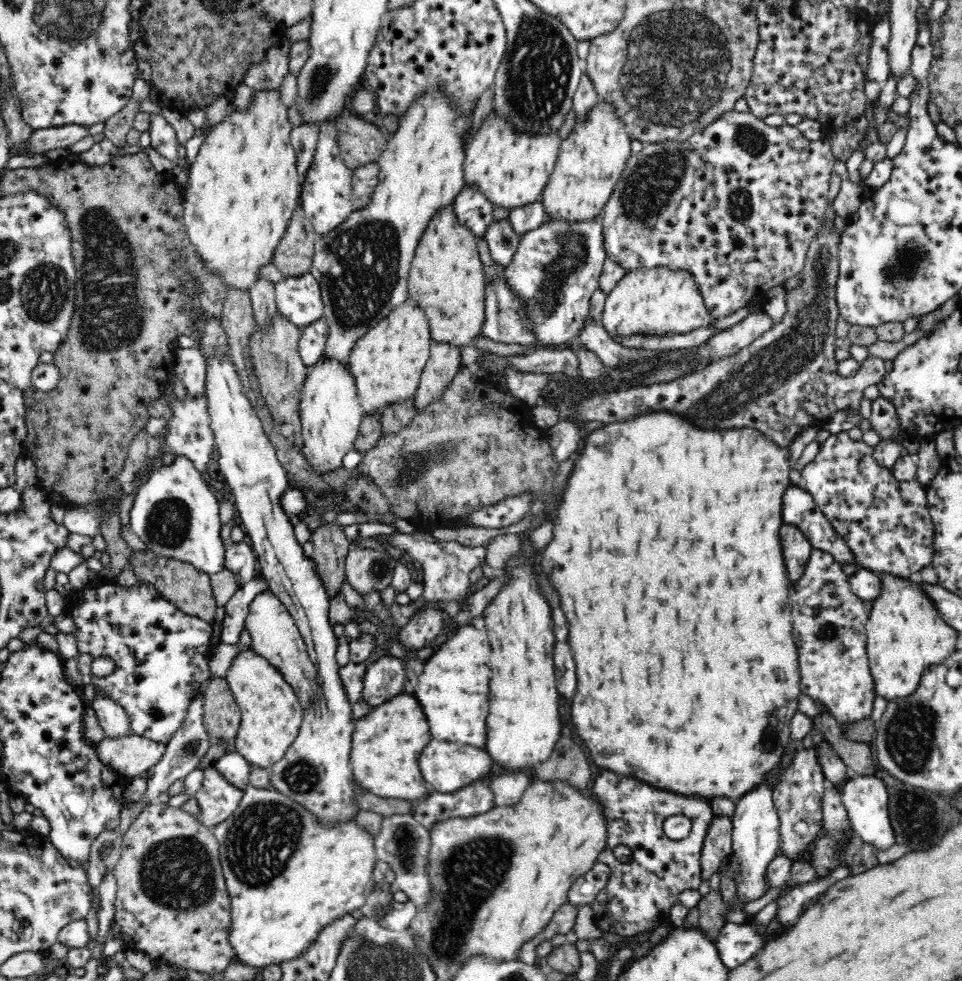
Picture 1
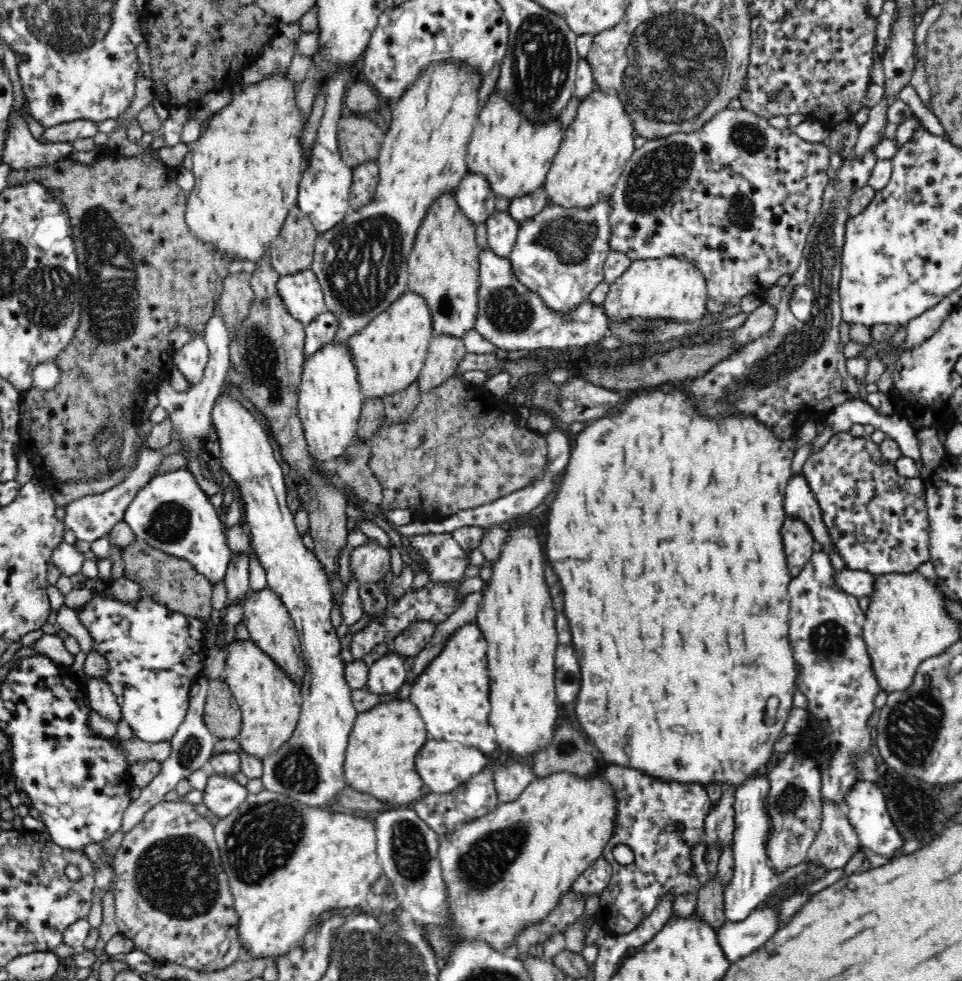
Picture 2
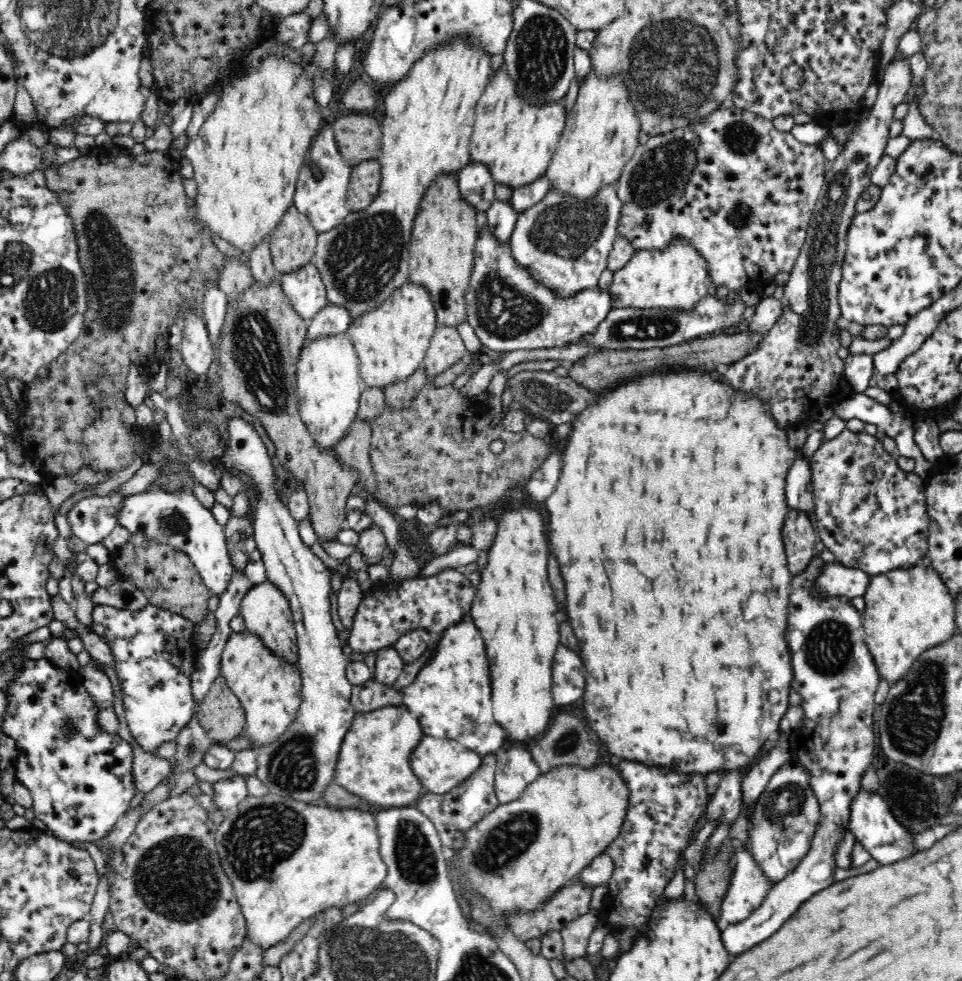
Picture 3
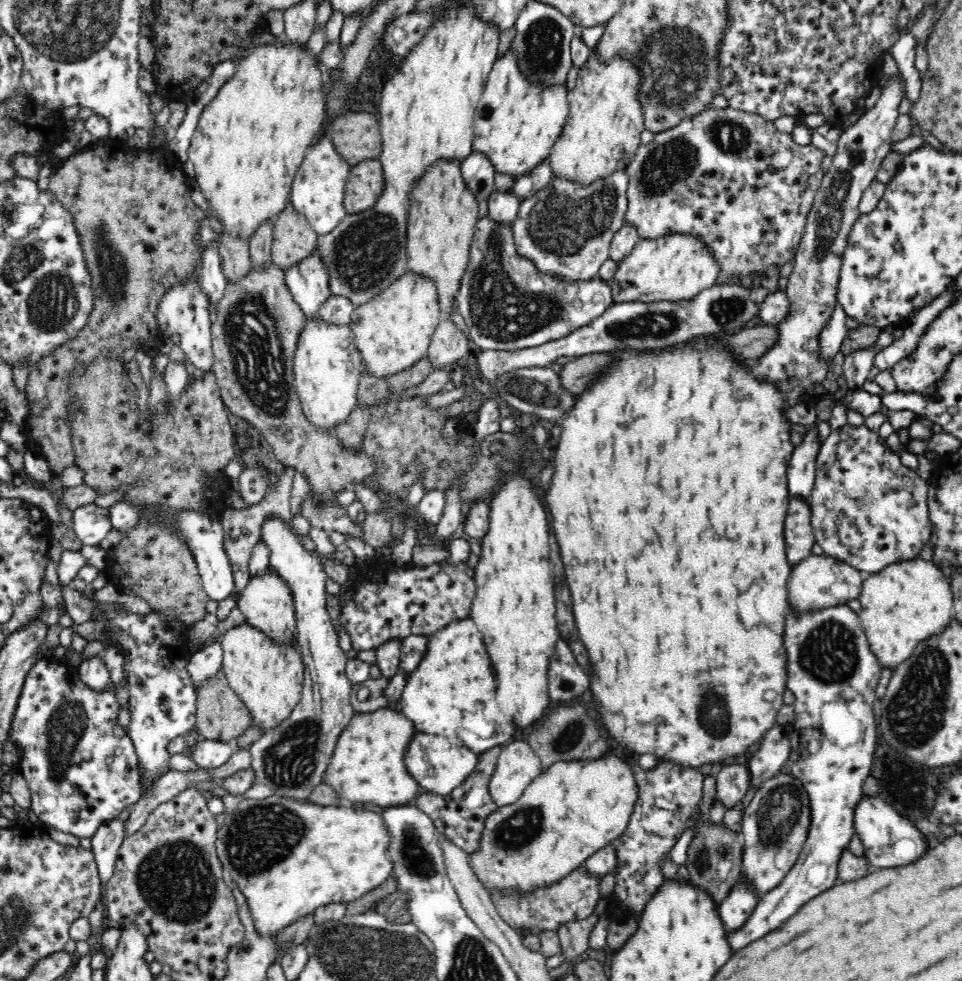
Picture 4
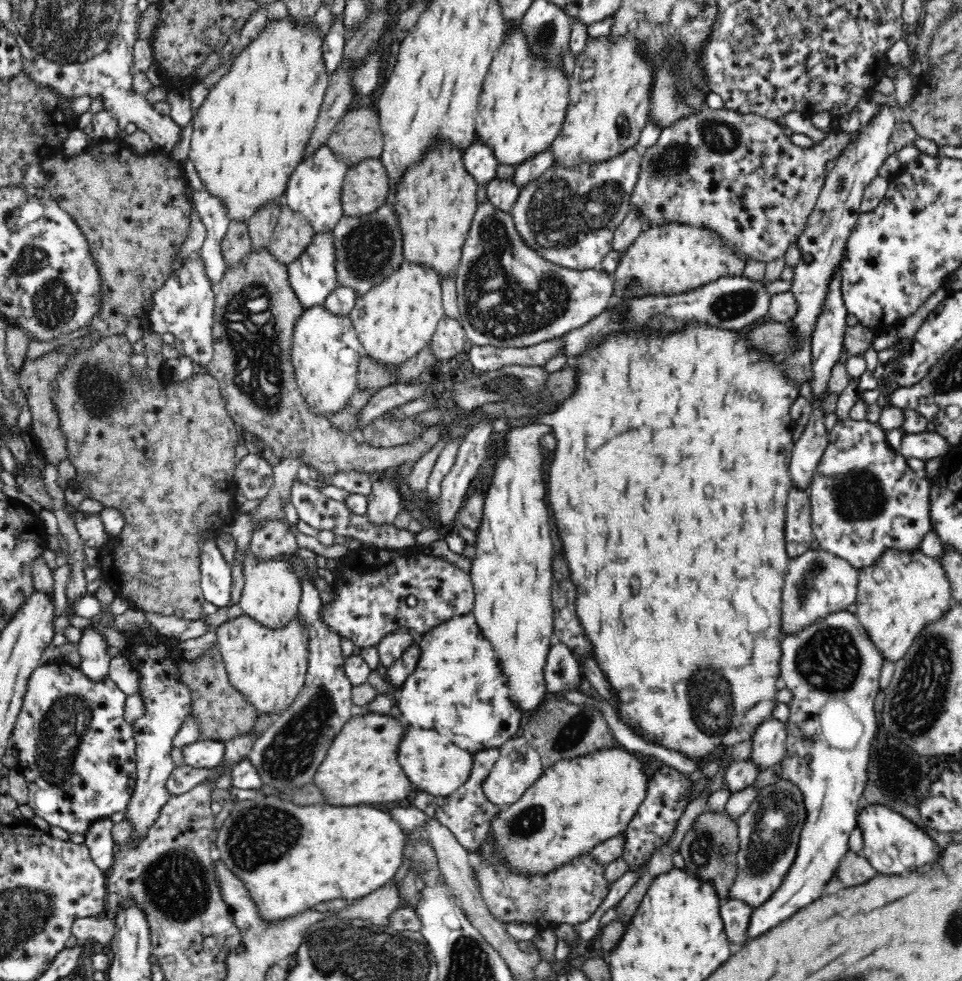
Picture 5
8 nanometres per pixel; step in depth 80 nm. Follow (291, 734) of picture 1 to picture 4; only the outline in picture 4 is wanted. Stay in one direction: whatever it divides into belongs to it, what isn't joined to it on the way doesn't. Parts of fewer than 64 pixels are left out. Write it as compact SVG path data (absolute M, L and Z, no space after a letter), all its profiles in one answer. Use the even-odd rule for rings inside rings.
M242 621L220 638L223 671L234 693L250 709L254 724L270 730L286 720L300 701L304 678L304 663L297 647L297 635L288 642L278 642L259 628Z

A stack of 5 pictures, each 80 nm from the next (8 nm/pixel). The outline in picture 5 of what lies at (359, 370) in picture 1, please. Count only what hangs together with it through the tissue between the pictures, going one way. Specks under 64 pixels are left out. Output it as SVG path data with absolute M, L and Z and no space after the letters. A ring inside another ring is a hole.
M404 258L382 282L358 295L348 315L367 354L386 367L396 366L431 342L438 322L445 315L440 277L435 268Z

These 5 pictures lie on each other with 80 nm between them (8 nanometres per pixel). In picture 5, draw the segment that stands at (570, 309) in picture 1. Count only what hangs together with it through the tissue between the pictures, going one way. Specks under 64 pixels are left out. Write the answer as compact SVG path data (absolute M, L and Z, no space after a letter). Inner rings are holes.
M637 143L604 162L582 162L578 166L565 166L555 160L542 172L542 176L528 180L526 186L519 188L511 209L516 230L540 256L554 264L574 270L599 267L603 256L613 248L614 231L631 210L632 191L640 176L644 153L644 149Z

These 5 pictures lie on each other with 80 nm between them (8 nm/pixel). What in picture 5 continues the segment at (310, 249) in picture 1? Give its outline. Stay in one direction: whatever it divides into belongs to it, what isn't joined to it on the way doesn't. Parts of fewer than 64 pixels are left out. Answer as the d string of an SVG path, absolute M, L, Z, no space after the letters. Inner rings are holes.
M282 206L270 236L269 251L276 260L289 265L306 250L314 234L315 230L302 214Z

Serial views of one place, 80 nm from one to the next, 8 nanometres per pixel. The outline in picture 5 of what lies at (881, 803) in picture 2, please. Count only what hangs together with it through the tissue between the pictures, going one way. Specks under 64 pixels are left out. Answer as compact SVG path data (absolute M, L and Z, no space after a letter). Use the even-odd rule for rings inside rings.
M862 804L857 819L863 834L861 854L882 875L900 875L914 872L918 868L934 864L938 854L941 854L942 848L936 844L927 830L902 814L891 810L888 806Z

